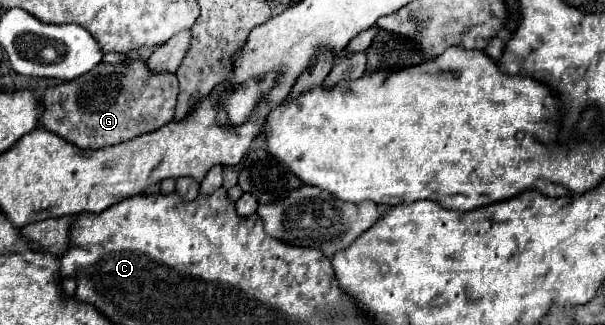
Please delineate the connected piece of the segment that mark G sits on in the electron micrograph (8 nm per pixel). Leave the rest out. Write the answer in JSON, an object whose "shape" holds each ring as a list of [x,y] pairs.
{"shape":[[[127,60],[121,64],[101,62],[81,78],[75,78],[71,82],[63,82],[59,86],[45,90],[45,98],[41,96],[41,108],[45,104],[45,114],[41,114],[39,118],[39,126],[59,134],[61,138],[69,140],[71,144],[77,144],[79,148],[97,150],[103,146],[131,140],[145,132],[153,132],[165,126],[167,122],[171,122],[175,116],[177,92],[179,92],[179,84],[175,74],[151,74],[143,60]]]}

